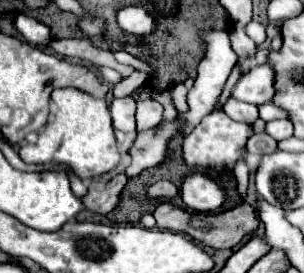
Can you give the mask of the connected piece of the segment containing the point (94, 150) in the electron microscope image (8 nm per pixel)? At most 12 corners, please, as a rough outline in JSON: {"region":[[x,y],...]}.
{"region":[[51,94],[24,163],[66,163],[80,179],[120,163],[108,103]]}

